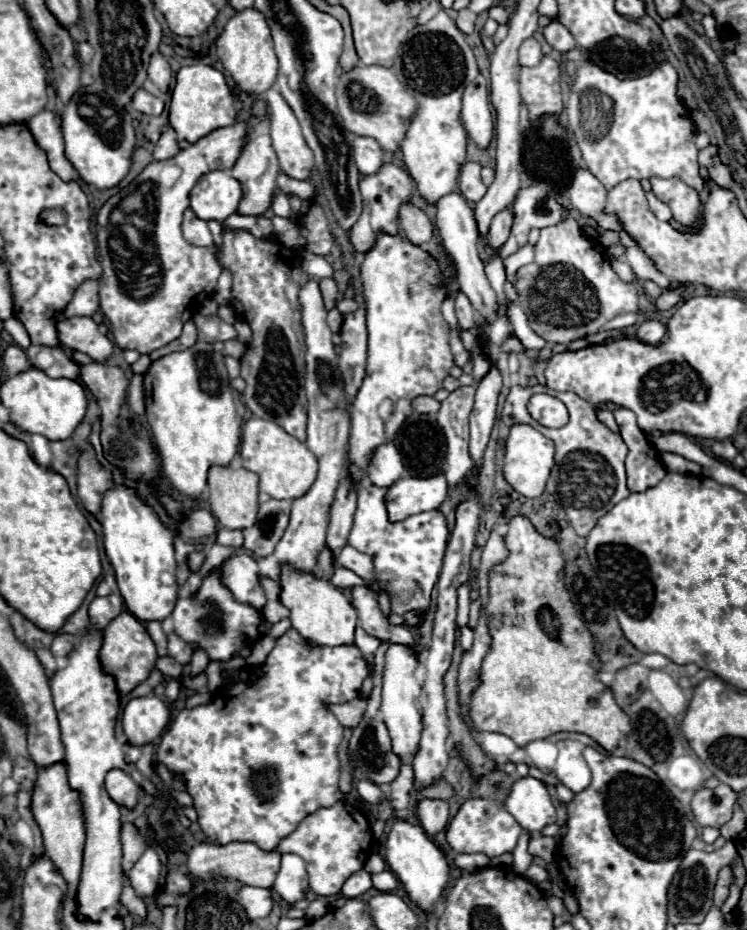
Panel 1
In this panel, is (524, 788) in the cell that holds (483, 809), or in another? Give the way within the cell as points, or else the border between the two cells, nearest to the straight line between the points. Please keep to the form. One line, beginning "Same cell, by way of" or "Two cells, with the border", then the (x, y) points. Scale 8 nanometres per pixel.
Two cells, with the border (509, 788), (508, 799), (504, 804), (504, 808), (506, 808), (506, 810), (516, 819), (516, 822), (518, 822), (518, 824), (523, 828), (524, 832)

